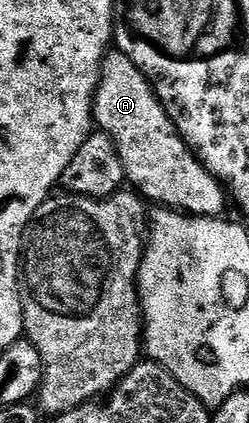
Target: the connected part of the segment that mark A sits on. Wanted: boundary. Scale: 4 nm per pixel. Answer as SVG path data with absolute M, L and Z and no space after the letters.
M118 48L108 49L106 56L103 57L103 67L99 70L99 87L95 90L95 108L93 111L93 122L96 127L102 133L106 134L108 138L113 140L113 144L117 148L117 152L121 156L121 164L123 165L123 172L128 183L132 182L134 189L138 191L140 195L148 203L156 202L154 205L159 208L166 208L168 210L175 210L181 214L189 214L193 218L211 218L218 219L223 213L222 210L229 206L229 199L224 191L224 188L215 177L201 165L195 158L195 153L190 150L185 144L185 140L177 132L175 125L169 120L169 116L165 112L161 103L159 103L158 96L155 95L155 91L151 89L150 81L145 75L142 74L133 64L133 60L129 60L129 56L125 56Z

